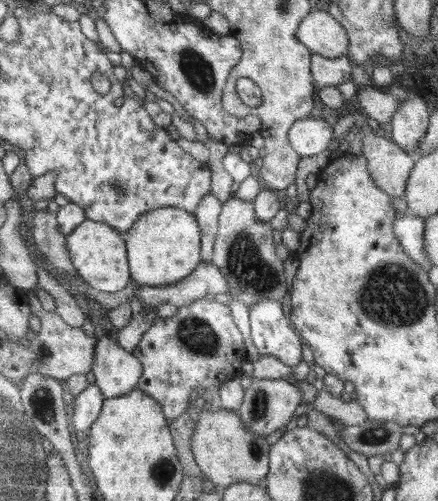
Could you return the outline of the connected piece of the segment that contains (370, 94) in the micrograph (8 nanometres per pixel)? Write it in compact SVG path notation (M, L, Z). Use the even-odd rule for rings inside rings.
M374 88L360 89L353 100L365 116L374 118L379 124L391 122L392 115L397 111L400 102L400 99Z

